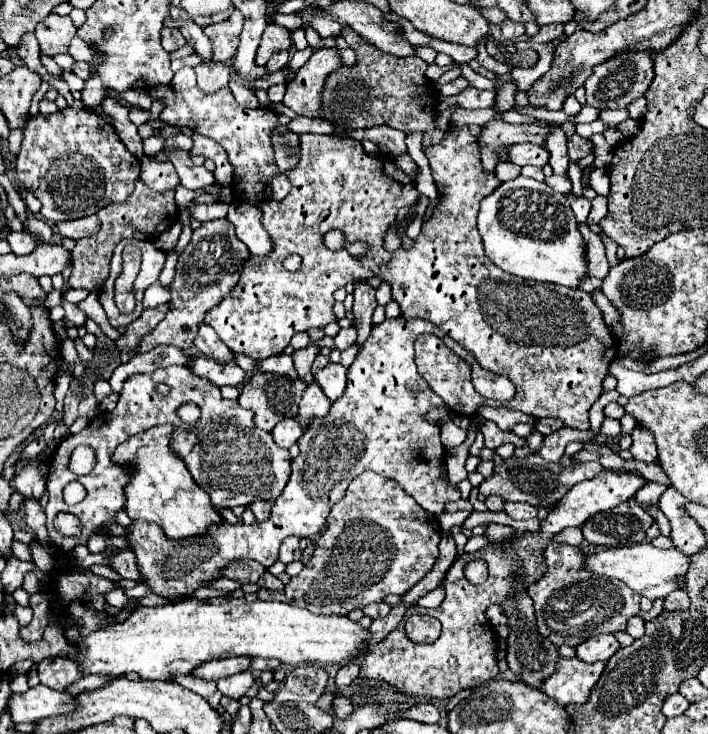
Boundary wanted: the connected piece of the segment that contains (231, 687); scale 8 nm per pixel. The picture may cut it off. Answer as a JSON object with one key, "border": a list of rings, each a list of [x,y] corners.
{"border":[[[236,673],[232,677],[222,677],[220,681],[216,681],[216,687],[222,695],[238,699],[238,697],[246,695],[246,691],[250,689],[252,683],[254,683],[252,673]]]}

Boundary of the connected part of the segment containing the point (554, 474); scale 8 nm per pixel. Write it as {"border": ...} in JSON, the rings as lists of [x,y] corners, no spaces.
{"border":[[[534,453],[534,455],[522,457],[522,459],[510,457],[510,459],[504,459],[502,465],[494,465],[494,473],[482,481],[478,491],[482,495],[500,495],[506,501],[526,501],[530,505],[544,505],[550,509],[576,483],[580,483],[584,479],[594,479],[600,471],[602,471],[600,461],[588,461],[588,463],[582,463],[580,467],[562,465],[562,463],[554,465],[554,463],[544,461],[540,455]]]}

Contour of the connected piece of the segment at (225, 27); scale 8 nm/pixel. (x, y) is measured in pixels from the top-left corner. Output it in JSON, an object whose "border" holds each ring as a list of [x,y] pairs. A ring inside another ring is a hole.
{"border":[[[236,9],[228,21],[224,23],[214,23],[204,27],[204,33],[212,41],[212,61],[230,61],[236,55],[238,49],[238,35],[242,29],[242,17],[240,11]]]}

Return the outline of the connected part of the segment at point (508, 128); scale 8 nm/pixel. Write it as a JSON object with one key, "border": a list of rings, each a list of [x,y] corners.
{"border":[[[494,117],[486,125],[482,125],[480,131],[480,153],[482,153],[482,167],[484,171],[494,171],[500,157],[496,157],[496,149],[500,145],[516,145],[516,143],[536,143],[542,145],[546,141],[546,135],[550,133],[552,125],[550,123],[540,123],[540,125],[512,125],[504,121],[502,117]]]}

